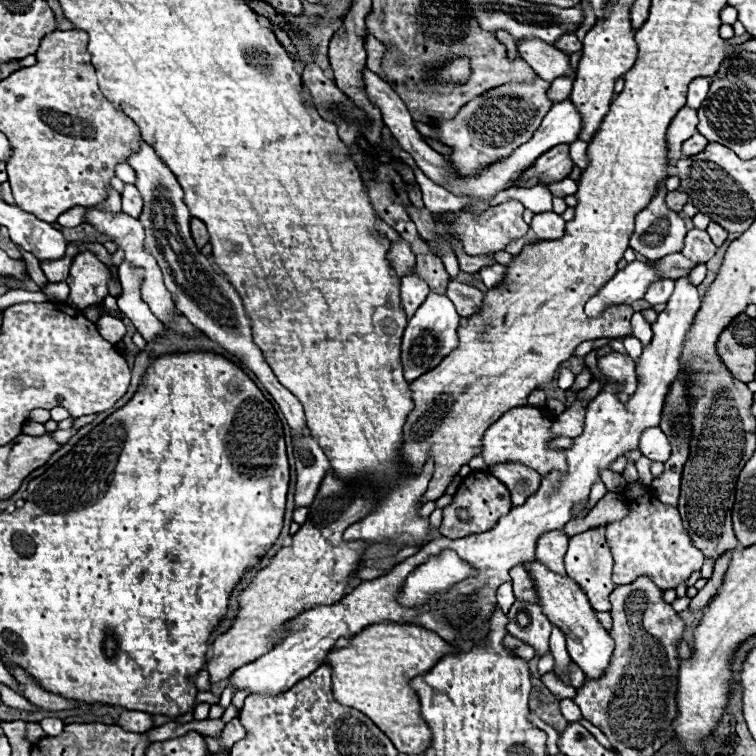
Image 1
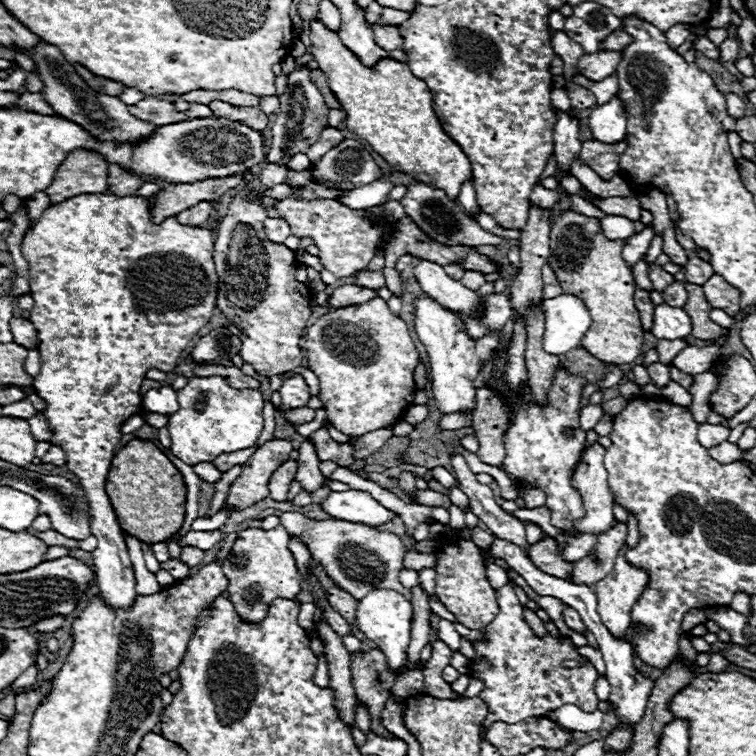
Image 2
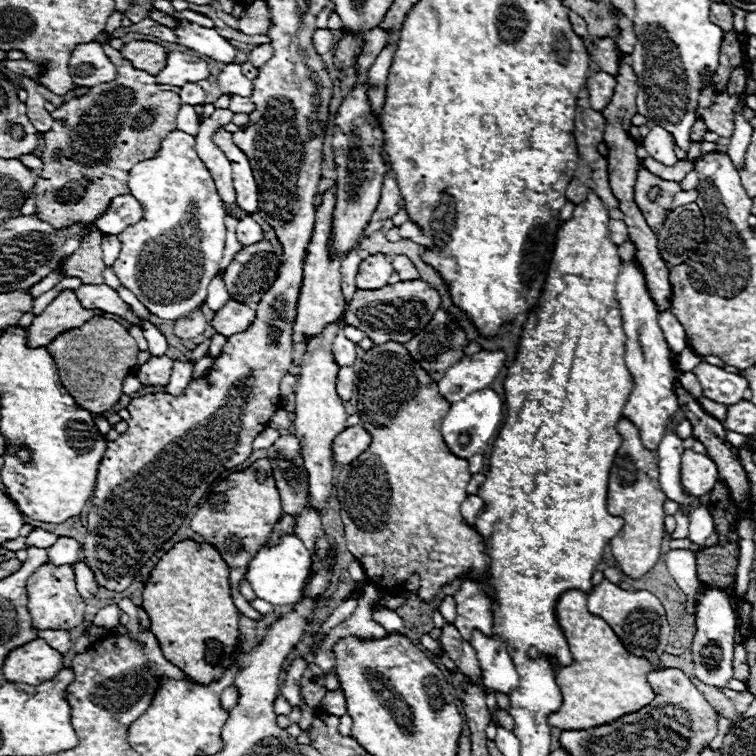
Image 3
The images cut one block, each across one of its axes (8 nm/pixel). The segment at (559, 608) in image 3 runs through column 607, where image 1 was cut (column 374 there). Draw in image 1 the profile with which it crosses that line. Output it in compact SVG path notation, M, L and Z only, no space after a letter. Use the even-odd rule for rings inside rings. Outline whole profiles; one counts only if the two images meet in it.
M398 622L370 624L354 634L346 648L328 652L326 664L332 666L334 700L366 714L392 740L398 752L422 754L428 748L430 730L420 718L420 702L408 686L408 678L430 670L440 654L448 654L448 642L424 626Z

